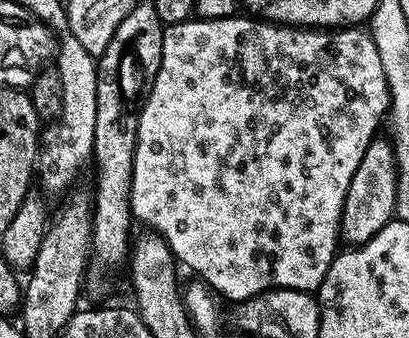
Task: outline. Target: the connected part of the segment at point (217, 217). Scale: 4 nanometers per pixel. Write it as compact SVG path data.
M252 16L209 22L189 20L169 26L164 32L162 68L138 124L138 148L132 177L133 219L137 223L145 222L149 231L159 234L171 248L177 263L181 267L189 266L200 277L197 279L211 287L221 299L229 298L235 304L243 304L272 290L301 290L307 294L319 291L342 246L340 225L347 193L358 168L362 166L367 149L381 133L380 121L385 121L390 104L391 93L385 69L382 68L375 40L367 29L297 28L257 20Z

